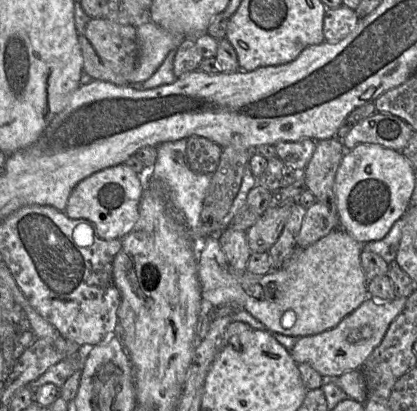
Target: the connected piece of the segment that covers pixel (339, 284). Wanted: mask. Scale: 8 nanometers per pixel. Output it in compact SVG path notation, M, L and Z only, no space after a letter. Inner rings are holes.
M340 227L305 248L300 255L294 255L293 252L282 267L273 268L265 275L255 275L247 271L234 270L225 257L218 237L206 237L198 261L202 299L212 307L237 303L265 325L271 333L297 338L322 333L338 325L369 297L368 281L361 266L362 245Z

